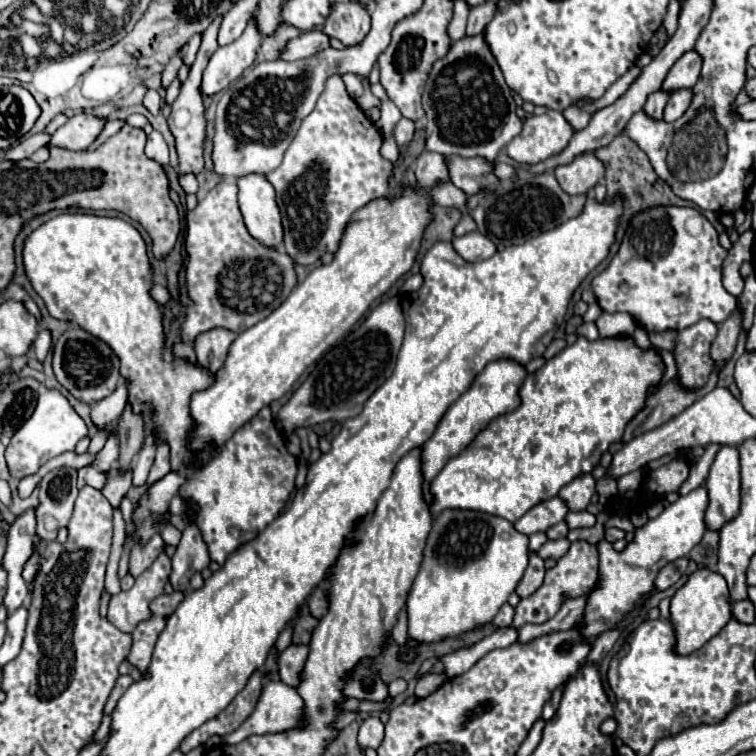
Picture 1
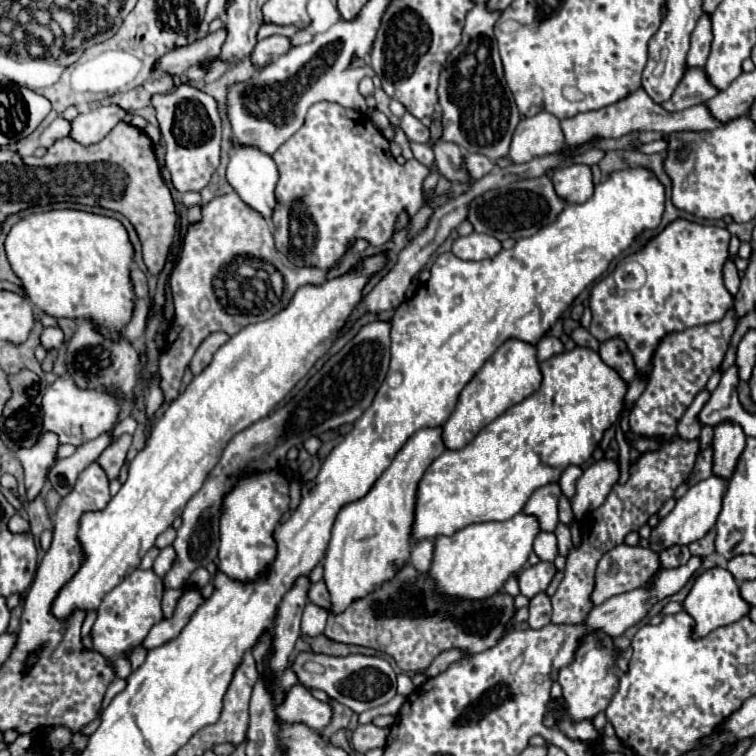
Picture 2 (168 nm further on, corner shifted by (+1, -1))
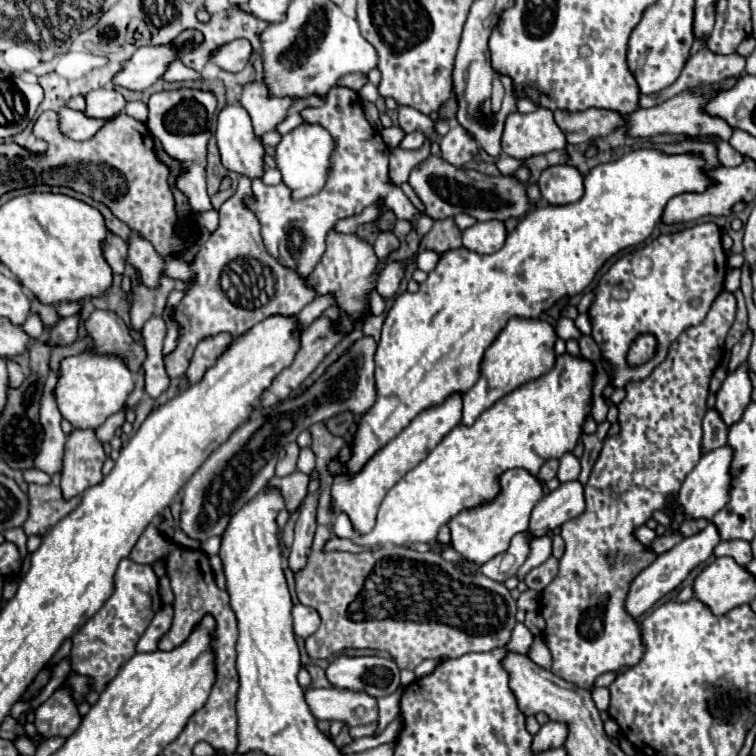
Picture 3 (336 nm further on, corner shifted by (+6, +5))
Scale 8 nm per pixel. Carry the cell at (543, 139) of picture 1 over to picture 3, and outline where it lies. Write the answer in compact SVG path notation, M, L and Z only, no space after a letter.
M546 108L530 114L512 112L506 118L502 134L502 150L518 160L566 148L564 132L556 126L554 116Z

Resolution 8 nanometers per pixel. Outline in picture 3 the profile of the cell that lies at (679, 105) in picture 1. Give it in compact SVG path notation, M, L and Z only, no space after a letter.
M702 48L698 54L690 56L680 78L672 86L668 86L658 94L650 94L650 96L642 94L640 108L652 108L684 90L702 84L718 84L726 78L738 78L744 72L744 66L746 66L746 58L740 56L738 52L724 56L724 54L712 54L712 50Z

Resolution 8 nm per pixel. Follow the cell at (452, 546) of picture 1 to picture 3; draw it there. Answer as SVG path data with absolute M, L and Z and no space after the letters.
M506 470L504 474L500 474L500 482L502 490L492 502L484 502L484 506L476 506L472 510L462 510L456 518L448 522L452 530L452 546L466 558L460 568L468 574L476 572L478 566L492 556L504 552L510 546L514 534L528 530L530 512L544 496L542 480L534 474L528 474L528 470Z

